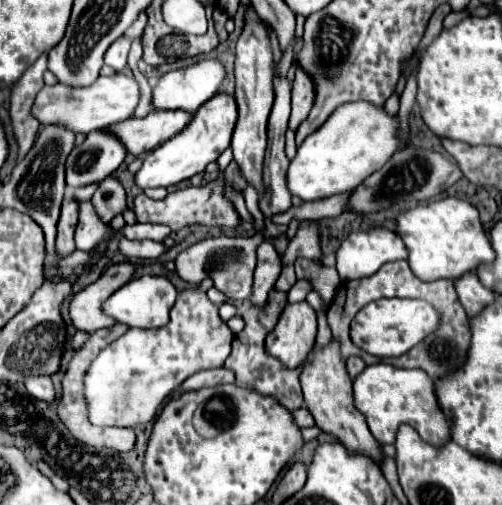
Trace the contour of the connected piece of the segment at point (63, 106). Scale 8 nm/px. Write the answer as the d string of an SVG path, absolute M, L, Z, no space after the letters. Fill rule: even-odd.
M122 72L112 74L112 76L98 76L98 80L92 86L66 86L66 84L54 84L54 86L44 86L36 102L32 106L32 116L42 124L54 124L54 126L64 126L70 128L74 134L90 134L92 130L106 128L110 124L122 122L132 116L134 108L138 106L140 90L138 82Z

